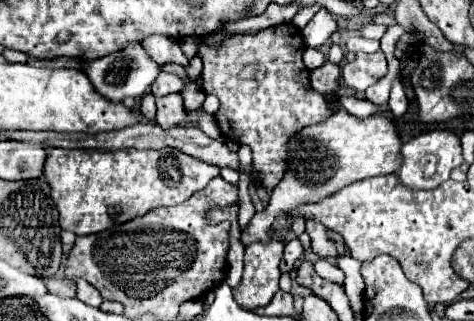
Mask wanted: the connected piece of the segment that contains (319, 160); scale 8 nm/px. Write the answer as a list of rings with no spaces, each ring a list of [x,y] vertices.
[[[339,108],[329,118],[305,126],[287,142],[287,170],[283,180],[271,192],[269,206],[255,213],[249,226],[241,232],[241,242],[246,247],[254,242],[269,242],[271,224],[279,214],[289,214],[297,206],[321,202],[337,190],[371,176],[383,176],[399,170],[401,140],[393,122],[385,116],[369,116],[359,120],[347,110]]]

